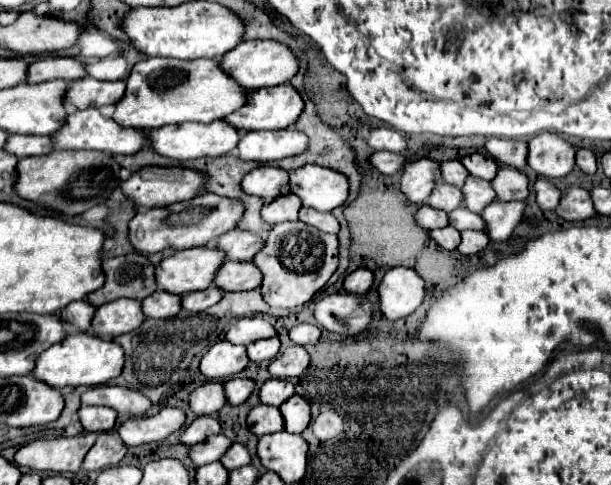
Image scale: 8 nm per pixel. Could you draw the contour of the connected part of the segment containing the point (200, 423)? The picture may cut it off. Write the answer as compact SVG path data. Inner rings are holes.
M198 416L194 422L180 434L180 444L192 446L198 442L204 442L208 436L220 434L220 424L212 416Z

